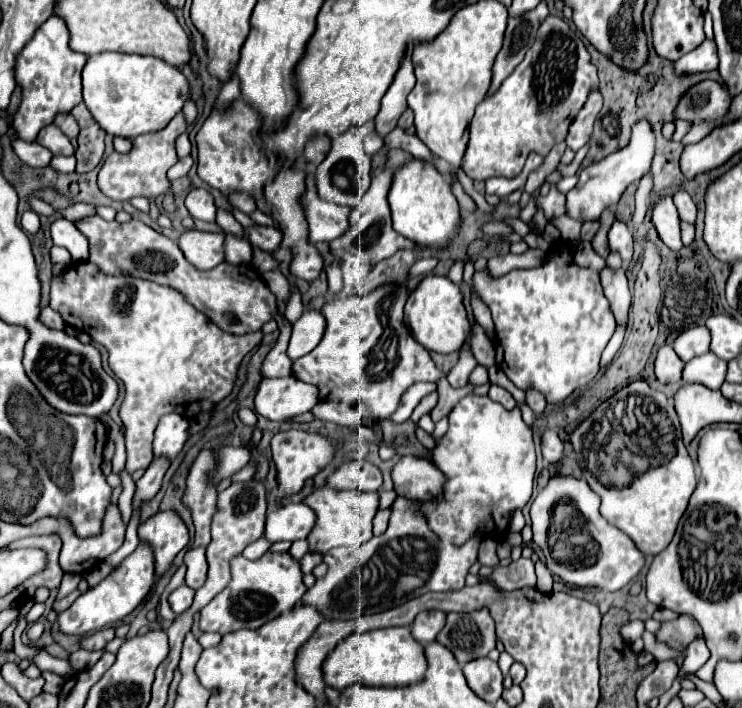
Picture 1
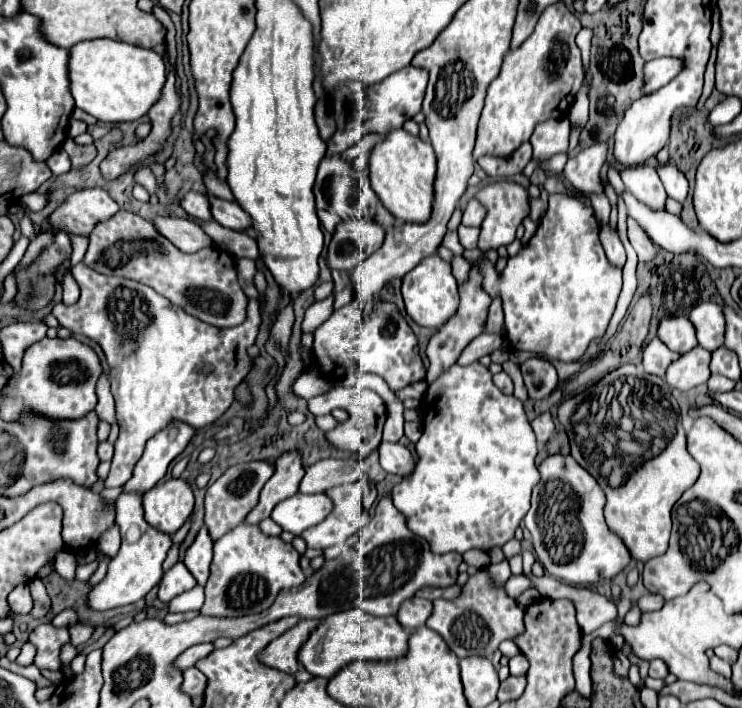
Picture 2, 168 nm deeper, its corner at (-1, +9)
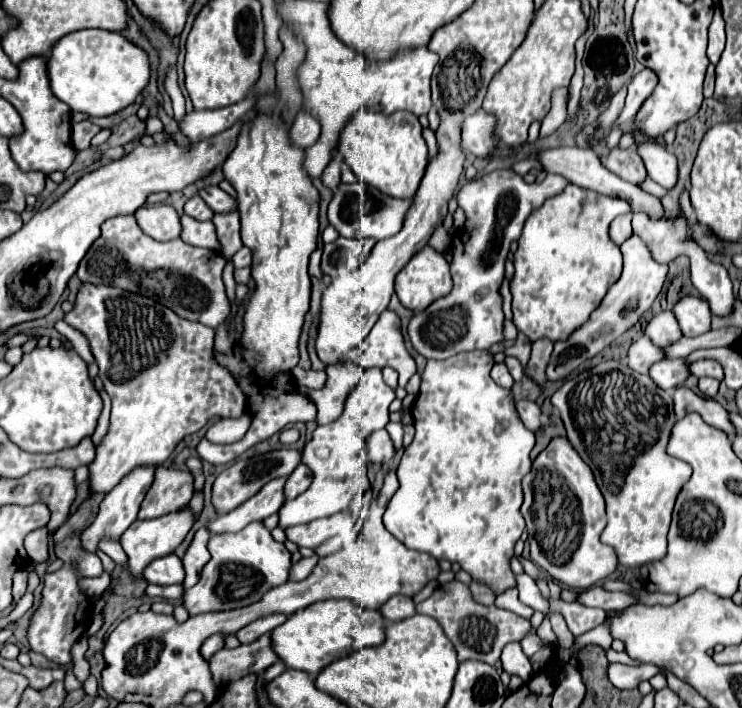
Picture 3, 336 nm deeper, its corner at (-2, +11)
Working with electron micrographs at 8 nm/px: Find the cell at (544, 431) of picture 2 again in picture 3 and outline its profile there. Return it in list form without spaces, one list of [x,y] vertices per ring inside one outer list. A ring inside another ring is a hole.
[[[521,399],[521,401],[515,401],[515,409],[519,413],[519,419],[523,421],[523,425],[531,431],[537,431],[541,427],[539,423],[539,417],[541,417],[541,409],[537,407],[537,403],[533,401],[527,401],[527,399]]]

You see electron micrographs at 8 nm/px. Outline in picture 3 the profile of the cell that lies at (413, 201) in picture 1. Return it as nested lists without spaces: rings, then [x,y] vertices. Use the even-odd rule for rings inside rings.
[[[363,107],[343,127],[337,149],[363,183],[391,197],[413,197],[429,163],[423,127],[417,115],[409,111],[395,111],[389,115],[379,109]]]

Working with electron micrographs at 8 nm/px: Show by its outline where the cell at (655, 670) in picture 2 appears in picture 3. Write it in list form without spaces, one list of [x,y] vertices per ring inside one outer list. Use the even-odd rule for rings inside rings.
[[[611,663],[609,665],[609,681],[617,689],[637,689],[637,685],[641,681],[647,681],[657,673],[659,673],[659,667],[649,665],[649,663],[641,663],[637,667],[623,663]]]

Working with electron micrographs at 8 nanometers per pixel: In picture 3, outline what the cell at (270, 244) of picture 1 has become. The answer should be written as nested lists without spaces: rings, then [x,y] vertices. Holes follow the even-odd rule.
[[[203,187],[199,191],[199,197],[215,211],[215,213],[225,213],[229,209],[235,207],[235,199],[231,195],[227,195],[225,191],[221,191],[219,187]]]

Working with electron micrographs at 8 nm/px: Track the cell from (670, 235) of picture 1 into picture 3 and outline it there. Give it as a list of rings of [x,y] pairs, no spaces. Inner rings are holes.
[[[613,147],[609,153],[599,151],[599,159],[601,163],[615,175],[619,175],[621,179],[629,181],[629,183],[641,183],[647,177],[645,165],[641,161],[641,157],[637,157],[635,149],[621,149],[621,147]]]

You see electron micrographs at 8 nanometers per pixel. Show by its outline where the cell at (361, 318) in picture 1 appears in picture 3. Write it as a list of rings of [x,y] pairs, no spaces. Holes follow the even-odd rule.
[[[389,309],[379,315],[371,333],[349,353],[349,359],[361,369],[369,369],[373,365],[393,367],[399,373],[399,387],[405,387],[409,377],[417,371],[415,361],[405,347],[401,321]]]

